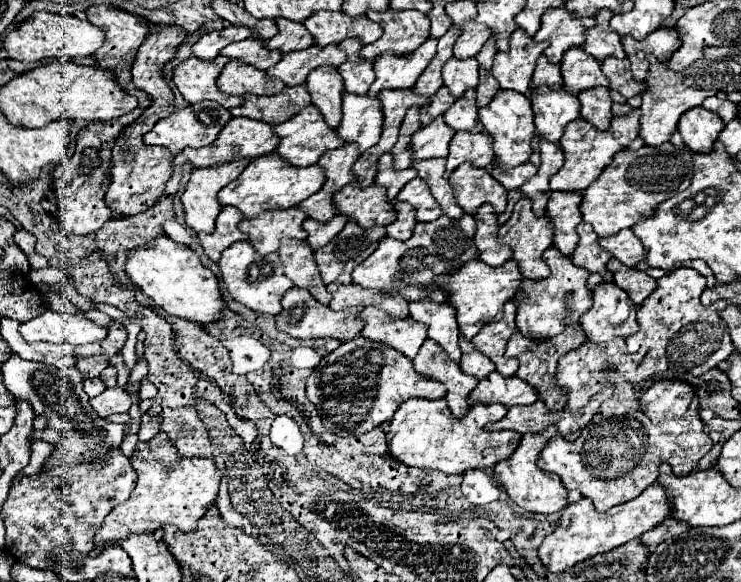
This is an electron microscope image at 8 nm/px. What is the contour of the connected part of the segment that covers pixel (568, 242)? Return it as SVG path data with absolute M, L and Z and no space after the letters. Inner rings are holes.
M551 193L547 203L547 217L553 225L553 247L563 255L571 255L579 237L575 227L583 221L579 213L581 193Z

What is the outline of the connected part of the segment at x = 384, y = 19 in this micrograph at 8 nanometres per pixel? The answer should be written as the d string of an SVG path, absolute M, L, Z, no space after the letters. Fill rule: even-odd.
M393 11L389 13L367 13L367 17L383 27L383 35L361 49L361 57L365 61L373 61L385 51L391 51L393 55L409 55L413 49L417 49L421 43L429 37L429 19L423 13L417 11Z

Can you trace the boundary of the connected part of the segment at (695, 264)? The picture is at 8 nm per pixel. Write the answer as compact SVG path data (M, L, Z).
M700 259L697 260L691 260L685 262L684 266L691 267L695 269L700 275L703 275L707 280L707 287L712 288L716 285L716 278L713 275L713 272L709 268L709 266Z

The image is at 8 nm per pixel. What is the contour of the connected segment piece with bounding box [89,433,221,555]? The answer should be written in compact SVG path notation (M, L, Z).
M157 433L151 441L137 443L131 457L137 471L137 483L127 503L115 507L103 521L95 535L95 547L89 555L99 555L115 541L127 539L135 533L153 533L161 527L175 525L183 533L195 529L197 521L205 515L207 507L215 503L221 471L211 459L181 459L165 433Z

